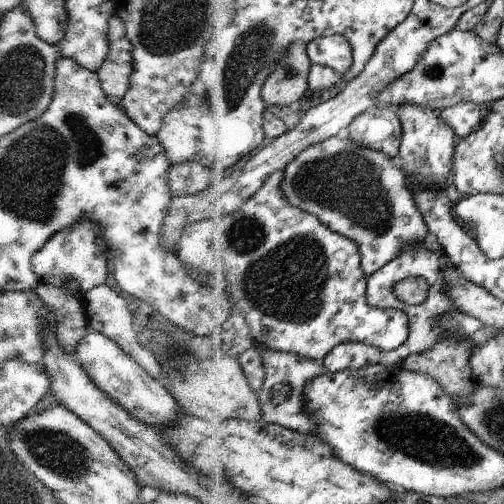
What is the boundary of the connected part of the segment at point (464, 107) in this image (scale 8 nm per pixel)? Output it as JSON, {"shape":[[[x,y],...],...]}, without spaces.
{"shape":[[[460,103],[443,110],[442,114],[455,128],[457,138],[461,141],[470,133],[476,132],[478,122],[482,122],[490,114],[491,104],[492,103]]]}

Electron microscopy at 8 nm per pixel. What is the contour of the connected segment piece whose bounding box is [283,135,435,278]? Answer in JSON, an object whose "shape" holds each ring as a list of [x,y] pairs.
{"shape":[[[350,136],[332,137],[304,151],[286,167],[285,193],[292,204],[317,214],[336,232],[352,237],[363,252],[368,278],[410,245],[433,236],[399,159],[364,148]]]}

